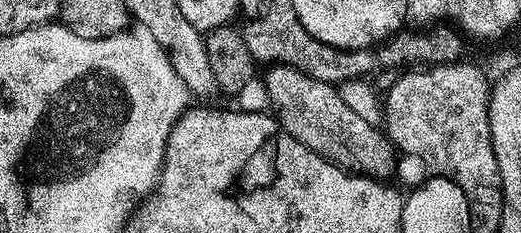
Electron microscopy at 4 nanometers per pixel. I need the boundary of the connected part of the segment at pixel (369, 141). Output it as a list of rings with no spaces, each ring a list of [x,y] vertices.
[[[272,65],[267,68],[268,75],[263,76],[268,94],[271,114],[274,116],[279,130],[284,131],[290,137],[294,137],[302,145],[306,145],[314,153],[323,155],[331,163],[336,163],[343,171],[351,171],[354,175],[367,175],[377,181],[388,181],[396,171],[396,159],[394,147],[387,134],[377,124],[365,121],[358,117],[346,101],[342,101],[339,90],[333,84],[323,83],[306,73],[302,73],[297,67]]]

